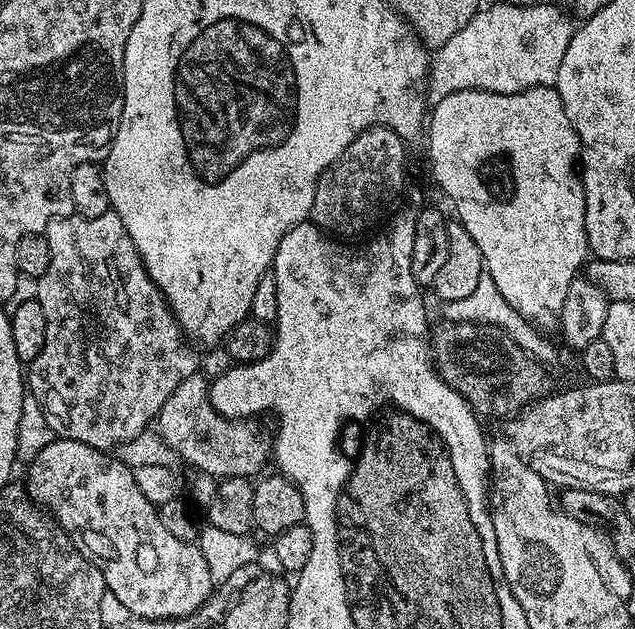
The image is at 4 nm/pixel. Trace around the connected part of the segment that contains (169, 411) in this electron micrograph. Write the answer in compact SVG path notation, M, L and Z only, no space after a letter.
M202 373L191 374L165 400L157 419L157 431L164 438L165 444L173 450L176 456L183 458L191 466L196 466L196 471L211 474L216 480L225 478L251 478L258 475L266 462L269 462L269 442L266 442L257 431L251 427L252 423L247 420L236 420L221 416L211 407L211 391L208 379L202 378Z

